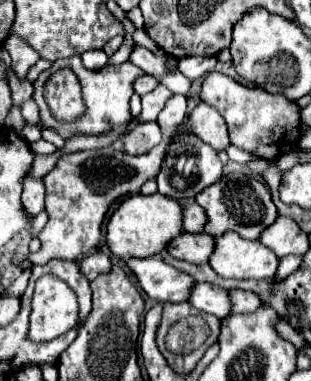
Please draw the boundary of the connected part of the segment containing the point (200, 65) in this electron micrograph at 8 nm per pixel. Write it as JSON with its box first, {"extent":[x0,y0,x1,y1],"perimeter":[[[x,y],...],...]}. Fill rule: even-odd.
{"extent":[179,56,215,80],"perimeter":[[[185,56],[185,60],[179,60],[179,72],[189,80],[197,80],[207,76],[215,68],[215,64],[215,56]]]}

